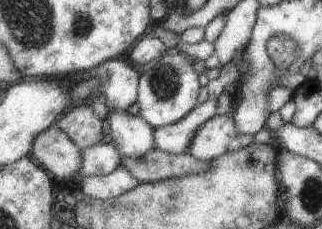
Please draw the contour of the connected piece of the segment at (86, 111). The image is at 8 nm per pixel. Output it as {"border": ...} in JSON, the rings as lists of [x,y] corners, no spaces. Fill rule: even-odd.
{"border":[[[86,101],[60,116],[55,125],[85,149],[107,141],[103,135],[103,120],[97,116],[91,102]]]}

